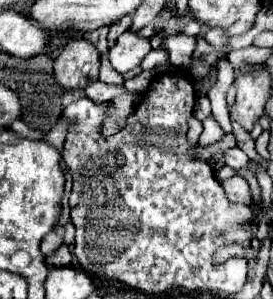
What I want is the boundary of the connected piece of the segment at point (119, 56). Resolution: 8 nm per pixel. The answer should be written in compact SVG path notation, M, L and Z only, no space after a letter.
M127 31L127 33L123 33L123 35L117 39L117 43L109 49L107 59L111 61L113 69L123 75L123 73L139 67L141 61L143 61L143 57L145 57L149 51L151 51L149 39L143 39L143 37L135 35L135 33Z

